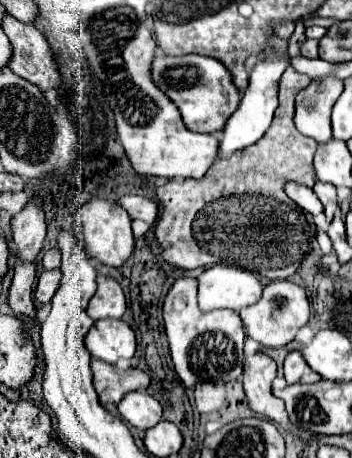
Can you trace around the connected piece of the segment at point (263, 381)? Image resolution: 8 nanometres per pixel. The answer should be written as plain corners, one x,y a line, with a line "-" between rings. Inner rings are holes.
254,353
244,359
244,391
252,411
268,415
274,423
290,425
288,415
282,411
284,403
272,395
272,381
276,379
276,363
264,355

